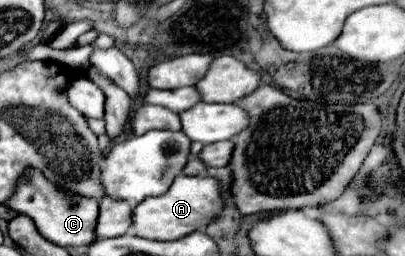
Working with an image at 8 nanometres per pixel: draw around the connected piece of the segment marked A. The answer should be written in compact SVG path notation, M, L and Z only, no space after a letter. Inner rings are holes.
M177 176L161 196L149 196L133 210L133 232L151 240L179 240L195 230L203 230L223 210L219 180L211 176Z

